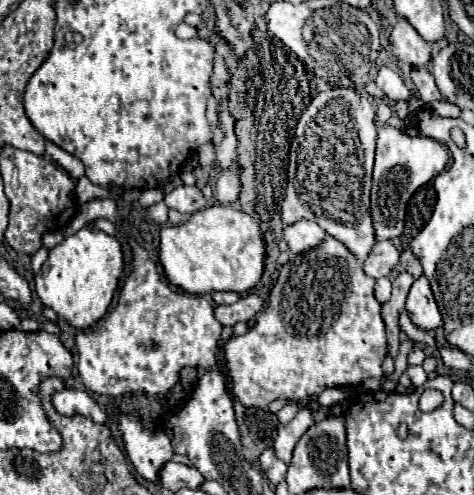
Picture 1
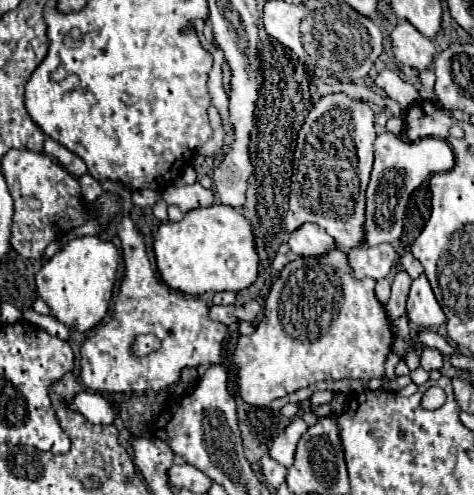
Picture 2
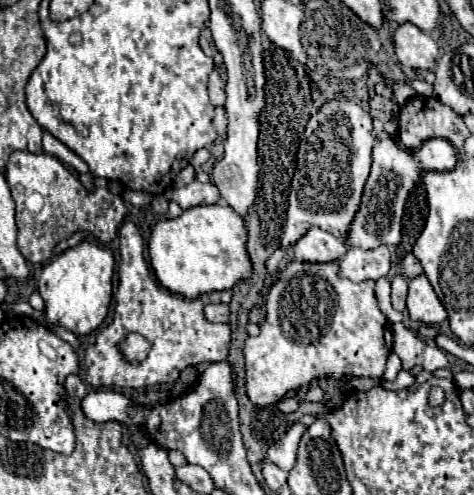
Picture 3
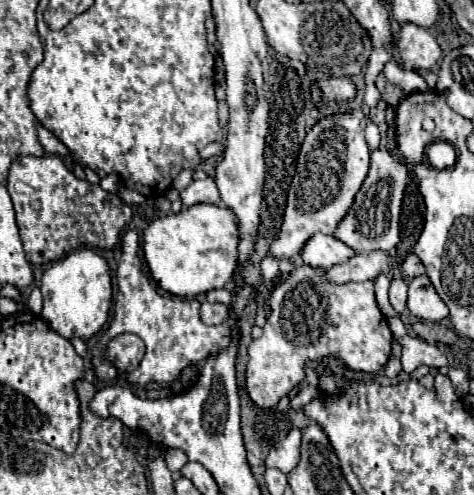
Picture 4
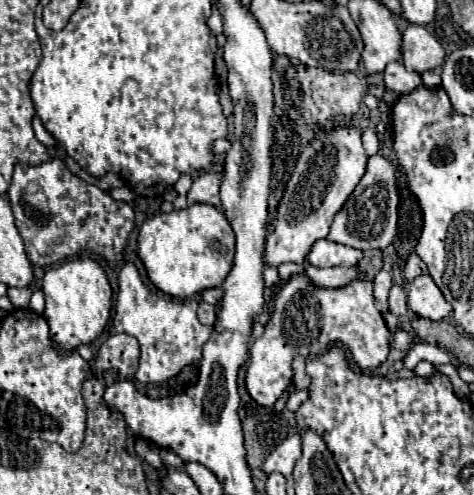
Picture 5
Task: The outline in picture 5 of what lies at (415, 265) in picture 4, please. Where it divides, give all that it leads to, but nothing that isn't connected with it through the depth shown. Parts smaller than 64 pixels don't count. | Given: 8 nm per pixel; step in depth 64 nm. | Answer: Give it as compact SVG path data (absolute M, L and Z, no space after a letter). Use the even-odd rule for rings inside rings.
M414 252L414 254L410 254L410 258L408 258L408 262L406 262L406 268L404 268L404 278L408 280L408 282L412 282L416 276L420 276L420 274L428 274L428 268L426 268L426 264L420 260L420 256Z

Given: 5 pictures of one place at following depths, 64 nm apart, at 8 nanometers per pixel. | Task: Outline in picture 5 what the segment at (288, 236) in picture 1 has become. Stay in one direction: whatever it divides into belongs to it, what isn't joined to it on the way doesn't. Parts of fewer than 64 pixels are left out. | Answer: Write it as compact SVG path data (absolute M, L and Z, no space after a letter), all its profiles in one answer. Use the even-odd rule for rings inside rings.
M326 238L318 240L308 254L308 262L318 268L330 268L330 266L346 266L348 268L348 266L356 266L362 258L364 258L362 250L334 244L334 242L328 242Z

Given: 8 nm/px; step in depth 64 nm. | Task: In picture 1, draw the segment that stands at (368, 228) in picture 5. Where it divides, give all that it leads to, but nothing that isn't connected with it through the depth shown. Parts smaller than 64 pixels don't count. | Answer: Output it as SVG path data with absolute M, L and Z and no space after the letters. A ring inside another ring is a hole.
M382 126L378 130L376 162L370 192L372 226L376 232L376 242L394 240L402 234L406 204L410 196L418 190L418 186L426 184L430 178L438 176L444 168L448 168L448 164L450 164L448 148L444 148L444 144L440 144L438 140L426 136L410 136L392 126Z

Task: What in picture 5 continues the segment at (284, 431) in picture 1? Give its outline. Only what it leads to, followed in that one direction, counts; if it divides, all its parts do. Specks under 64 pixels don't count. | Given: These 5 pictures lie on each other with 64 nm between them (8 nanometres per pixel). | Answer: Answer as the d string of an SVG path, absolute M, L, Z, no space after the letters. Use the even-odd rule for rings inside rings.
M294 432L290 438L286 438L264 462L264 474L280 472L282 476L290 476L294 464L300 460L302 454L302 444L300 444L300 434Z

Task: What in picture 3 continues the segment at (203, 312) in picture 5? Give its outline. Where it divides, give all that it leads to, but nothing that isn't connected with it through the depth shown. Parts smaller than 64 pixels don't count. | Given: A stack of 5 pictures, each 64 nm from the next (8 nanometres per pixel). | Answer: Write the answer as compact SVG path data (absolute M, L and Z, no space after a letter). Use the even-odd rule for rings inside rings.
M206 304L204 306L204 318L208 322L228 322L228 306L226 304Z

